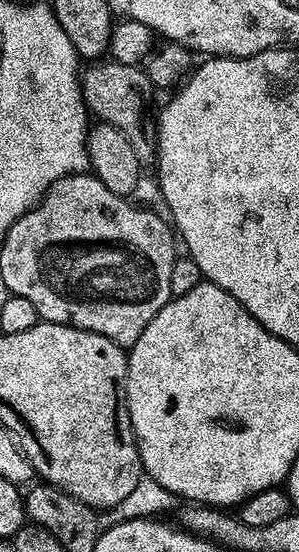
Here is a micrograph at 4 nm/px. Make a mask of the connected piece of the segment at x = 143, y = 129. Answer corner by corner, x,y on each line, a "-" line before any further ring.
113,60
103,61
101,64
94,64
90,71
84,74
84,97
91,115
95,114
95,119
103,122
109,122
120,132
124,132
126,139
134,145
134,151
139,162
143,164
153,163
156,158
156,122
146,111
146,93
152,90
145,69
136,66
125,66

